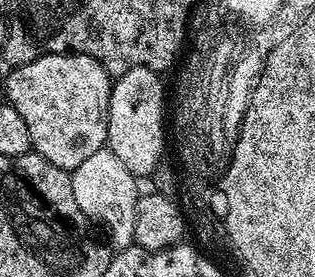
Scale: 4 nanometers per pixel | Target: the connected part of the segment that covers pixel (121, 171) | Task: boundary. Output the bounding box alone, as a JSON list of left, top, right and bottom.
[70,149,141,249]

